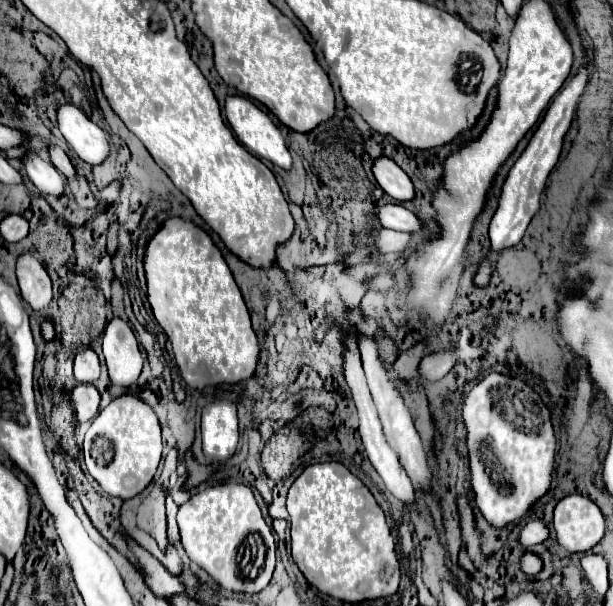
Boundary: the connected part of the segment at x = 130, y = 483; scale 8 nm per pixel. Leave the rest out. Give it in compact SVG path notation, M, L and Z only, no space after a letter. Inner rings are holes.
M123 395L111 401L91 423L83 441L83 455L89 473L111 497L123 501L139 495L153 479L161 459L161 427L149 405L137 397ZM105 459L109 459L105 463Z

